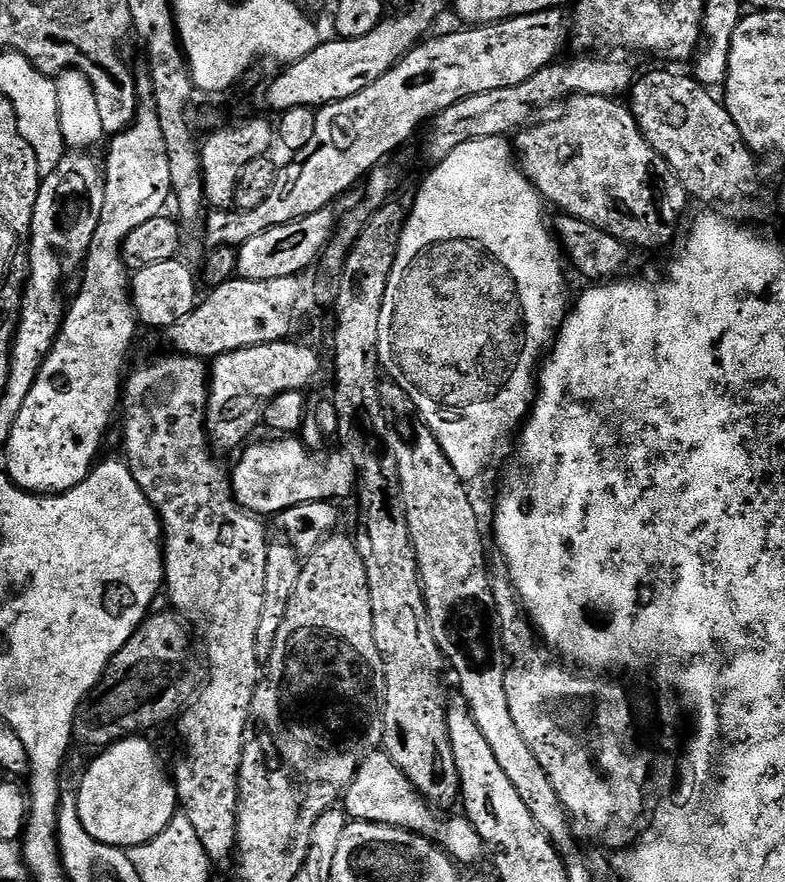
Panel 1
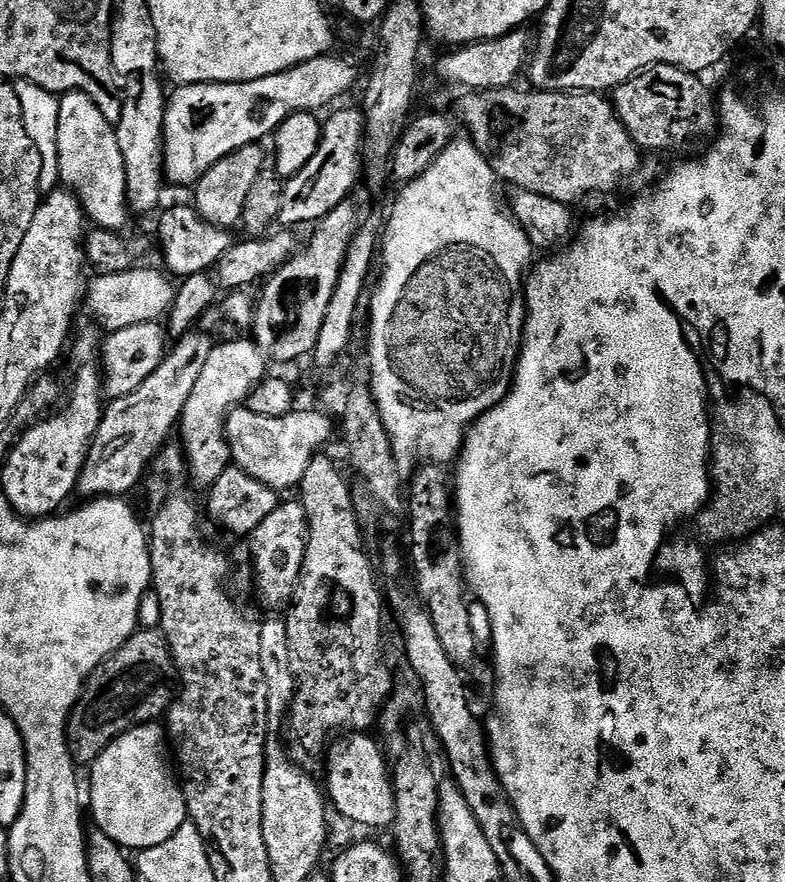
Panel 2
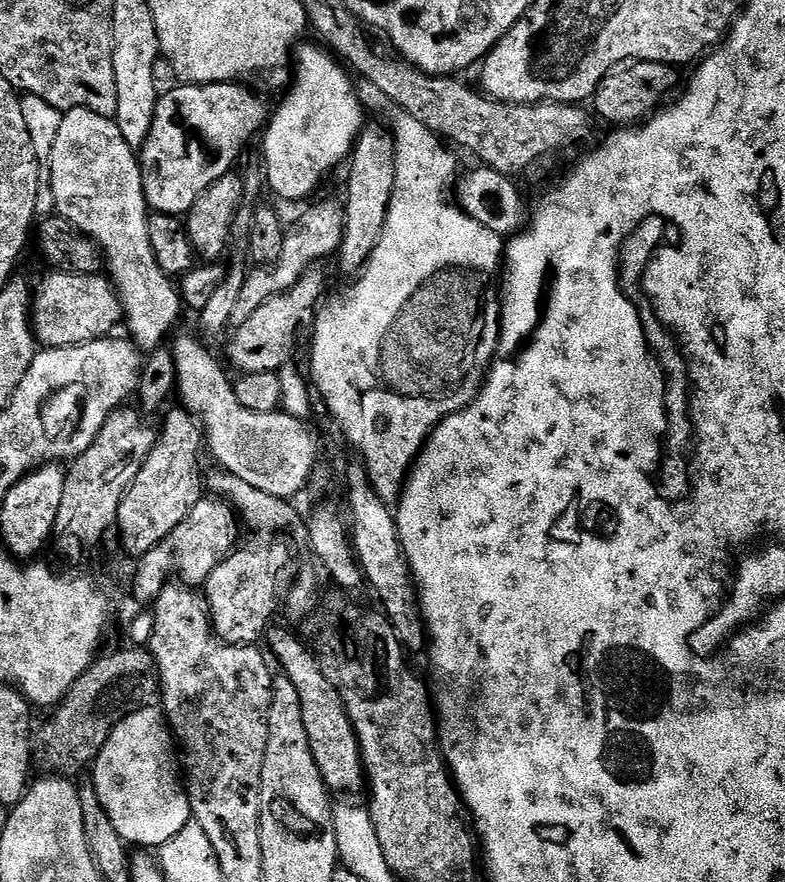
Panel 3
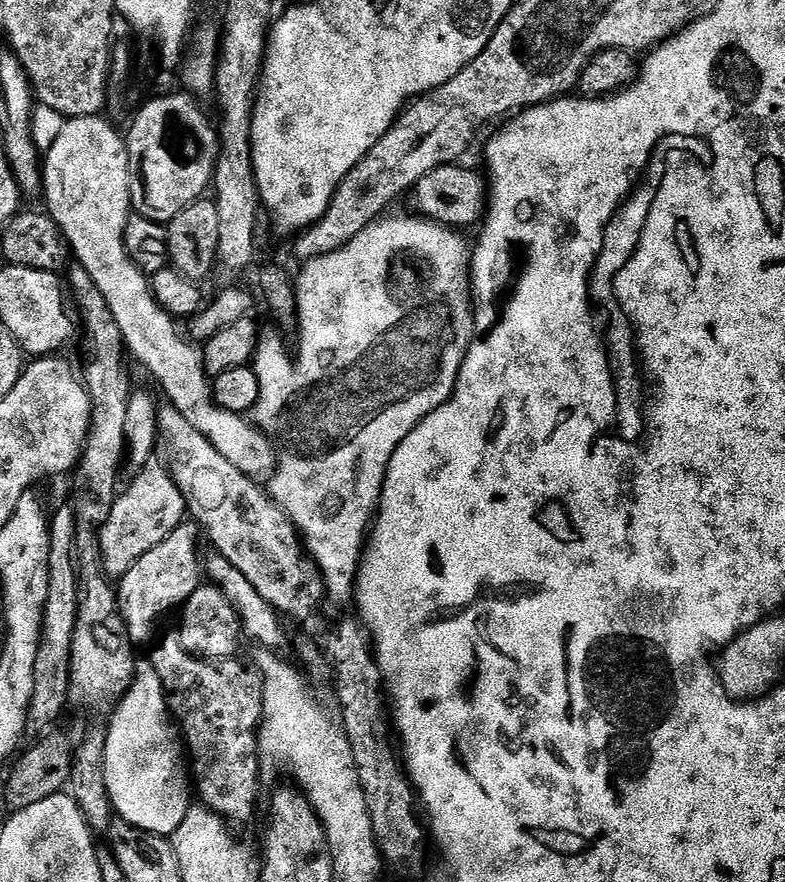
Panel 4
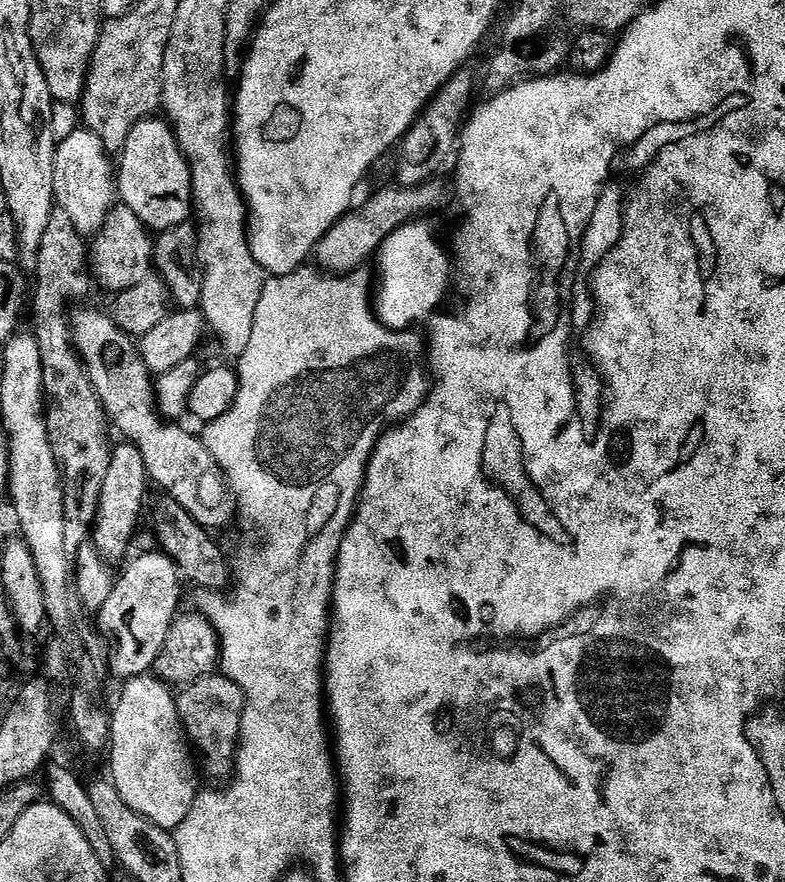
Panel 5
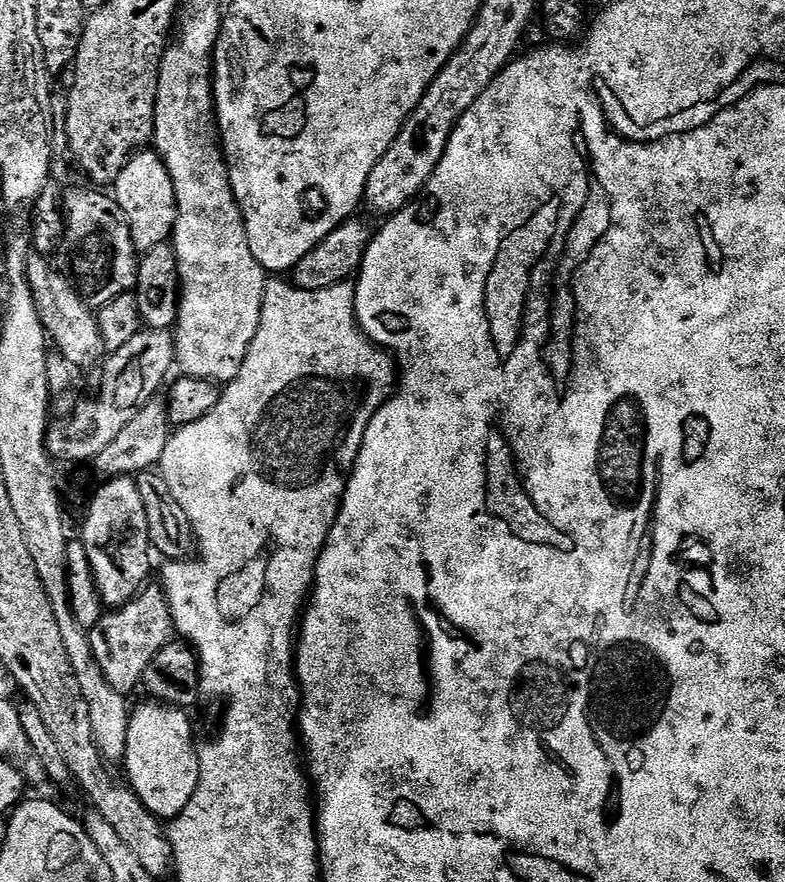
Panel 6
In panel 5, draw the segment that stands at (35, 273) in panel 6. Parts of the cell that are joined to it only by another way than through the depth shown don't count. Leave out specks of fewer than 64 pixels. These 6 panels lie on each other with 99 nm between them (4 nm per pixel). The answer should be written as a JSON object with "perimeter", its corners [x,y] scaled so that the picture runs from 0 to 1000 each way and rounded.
{"perimeter":[[[102,354],[90,359],[92,389],[97,392],[97,401],[107,409],[107,421],[111,422],[125,451],[130,456],[132,467],[138,471],[141,484],[153,490],[159,490],[162,498],[173,505],[186,524],[189,543],[195,550],[204,552],[203,557],[217,563],[247,592],[266,601],[285,599],[294,592],[296,585],[302,584],[301,568],[296,554],[285,542],[278,524],[260,505],[254,493],[243,494],[237,486],[229,485],[228,480],[215,478],[199,465],[199,442],[196,439],[195,423],[190,422],[176,398],[176,390],[169,382],[154,374],[141,357],[132,354]]]}

